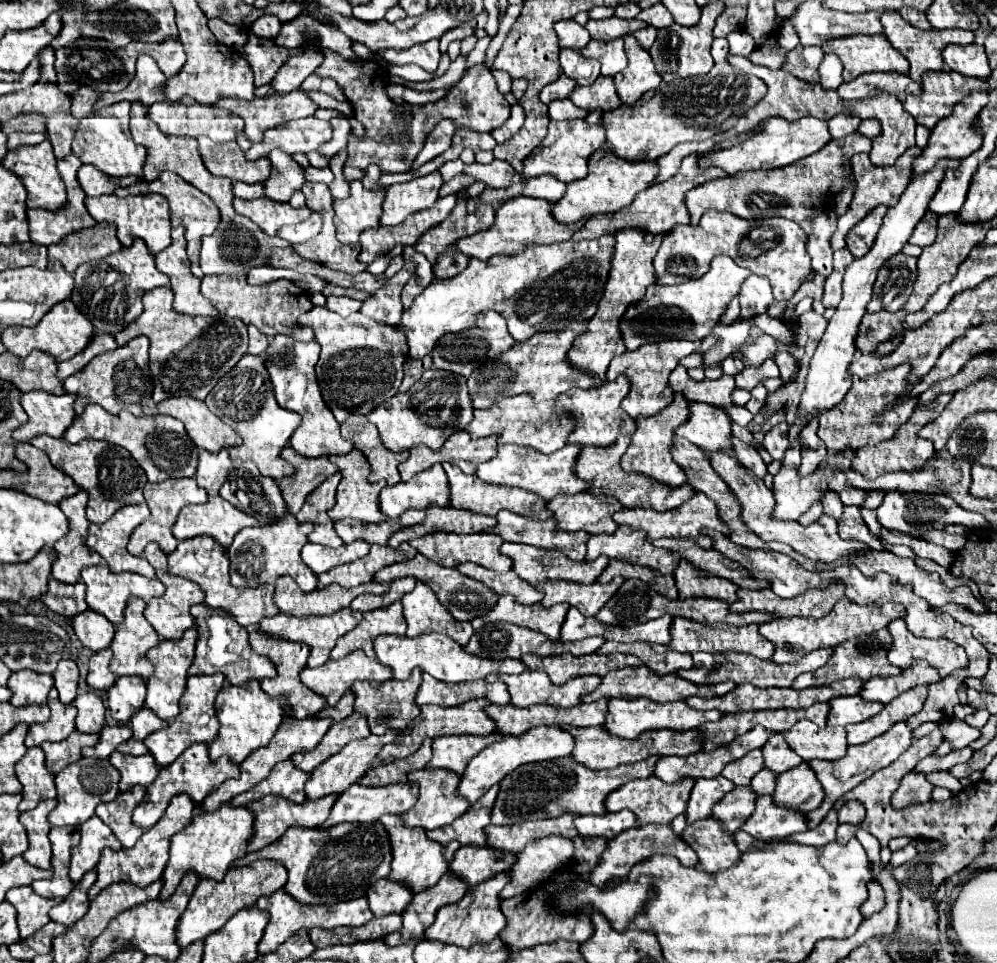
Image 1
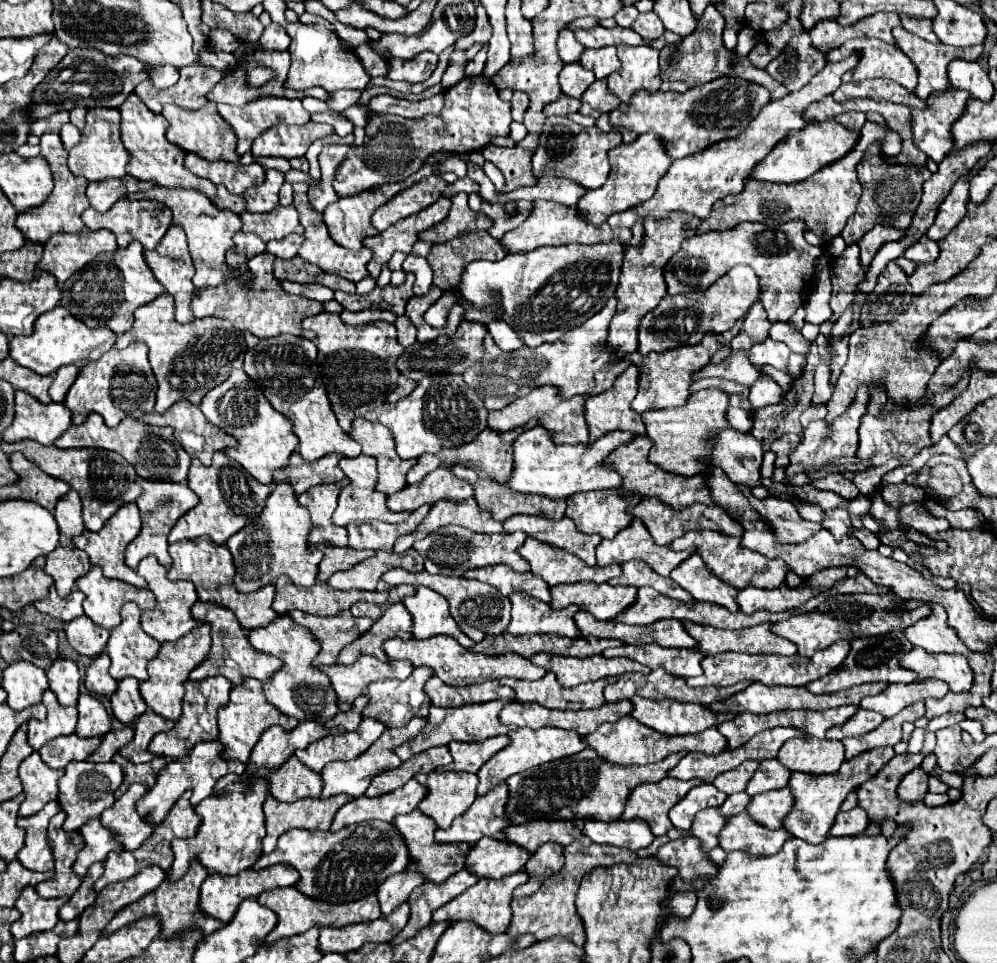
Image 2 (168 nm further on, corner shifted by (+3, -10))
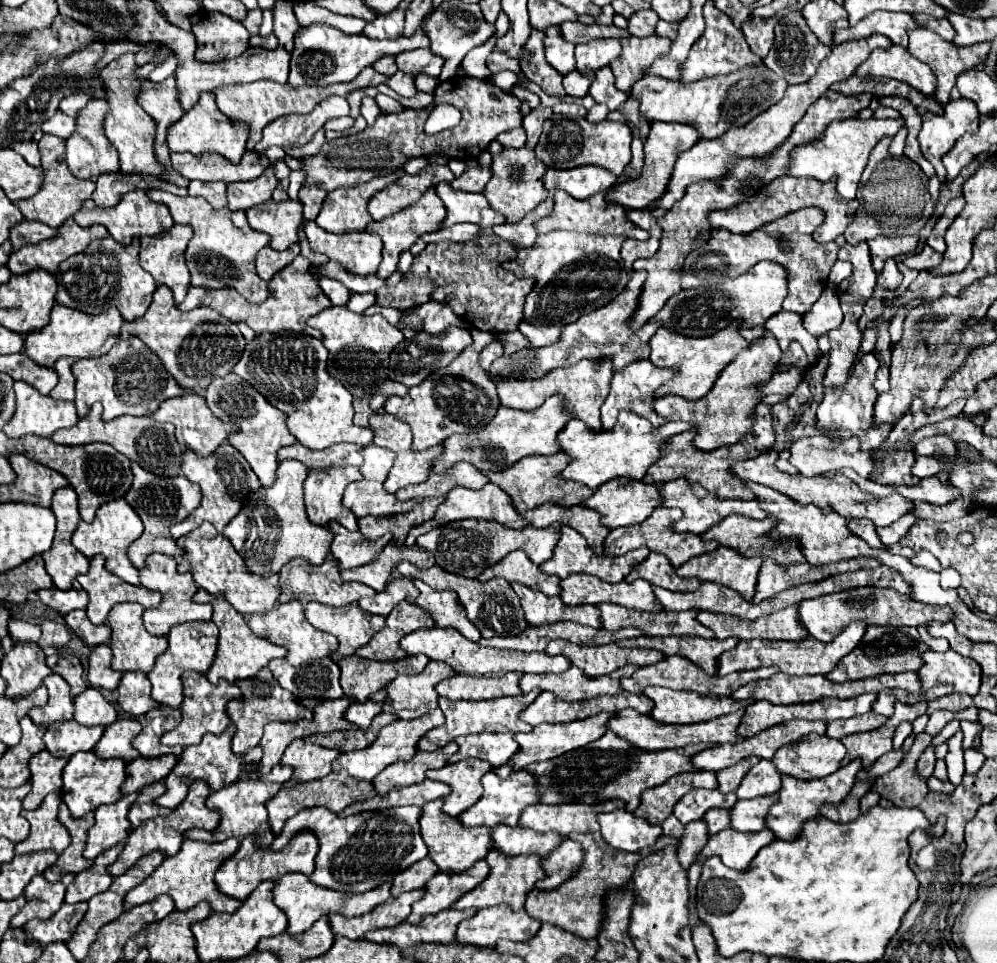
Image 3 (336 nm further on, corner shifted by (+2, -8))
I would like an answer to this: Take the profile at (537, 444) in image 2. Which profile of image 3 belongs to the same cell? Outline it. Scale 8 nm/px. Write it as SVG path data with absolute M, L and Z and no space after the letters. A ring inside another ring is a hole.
M622 410L618 414L618 422L610 432L596 432L592 434L584 422L570 420L560 432L558 432L558 444L566 456L570 456L568 466L558 472L560 480L574 480L580 482L592 490L602 486L604 482L612 478L634 478L640 480L648 466L656 462L660 456L660 446L666 438L680 434L684 430L690 430L688 422L666 422L660 428L654 428L646 418L640 418L632 412Z

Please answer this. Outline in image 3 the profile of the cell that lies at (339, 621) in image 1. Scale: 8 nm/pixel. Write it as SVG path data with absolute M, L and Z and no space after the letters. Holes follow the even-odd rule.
M308 602L304 606L304 616L314 628L330 632L338 638L338 652L332 654L334 660L354 654L384 626L386 620L384 616L374 616L360 610L356 602L342 608Z

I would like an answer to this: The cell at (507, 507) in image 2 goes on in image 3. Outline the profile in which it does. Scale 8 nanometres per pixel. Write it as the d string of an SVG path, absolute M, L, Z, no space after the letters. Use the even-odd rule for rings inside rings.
M558 452L552 456L522 458L520 462L516 462L516 466L510 466L498 472L484 472L484 476L496 486L500 486L512 498L516 512L524 514L526 510L534 510L546 502L558 504L562 508L570 508L584 502L588 496L592 496L594 490L588 490L588 486L580 486L578 482L552 482L552 474L556 474L556 470L562 470L562 468L564 468L564 454Z

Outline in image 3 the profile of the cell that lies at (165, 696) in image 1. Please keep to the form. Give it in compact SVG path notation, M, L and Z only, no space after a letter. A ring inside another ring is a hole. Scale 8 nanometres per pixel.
M196 620L188 624L180 624L170 630L168 634L168 650L156 658L154 668L148 672L148 680L152 684L152 698L158 704L170 706L174 710L182 704L182 674L188 670L206 672L214 660L216 654L216 642L218 642L218 628L212 620Z

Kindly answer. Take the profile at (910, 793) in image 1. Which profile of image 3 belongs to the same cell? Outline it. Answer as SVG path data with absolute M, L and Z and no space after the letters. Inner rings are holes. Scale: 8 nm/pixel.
M930 746L928 750L924 750L924 754L920 756L918 764L916 764L916 770L920 774L920 778L928 780L932 776L932 770L934 770L934 762L936 762L936 756L934 756L934 748Z

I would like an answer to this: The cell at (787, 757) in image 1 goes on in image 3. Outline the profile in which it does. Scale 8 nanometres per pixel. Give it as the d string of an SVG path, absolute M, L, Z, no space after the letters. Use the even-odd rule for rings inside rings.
M760 760L742 780L736 790L736 796L742 798L758 798L768 796L780 790L780 772L776 770L772 760Z

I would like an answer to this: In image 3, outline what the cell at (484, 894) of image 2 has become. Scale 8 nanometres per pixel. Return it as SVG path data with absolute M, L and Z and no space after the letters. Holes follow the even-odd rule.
M490 852L486 856L486 862L490 866L488 878L464 894L460 900L454 902L454 908L488 908L488 906L510 906L512 910L520 910L524 906L526 894L534 888L534 884L544 878L544 870L540 870L540 860L542 856L504 856Z

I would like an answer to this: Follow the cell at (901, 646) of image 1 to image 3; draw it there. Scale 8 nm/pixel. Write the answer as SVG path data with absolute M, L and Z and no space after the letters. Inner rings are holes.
M926 650L922 654L922 668L918 678L922 682L922 690L932 688L936 682L954 684L954 692L976 696L980 688L980 666L972 658L964 658L954 650L948 652L932 652Z

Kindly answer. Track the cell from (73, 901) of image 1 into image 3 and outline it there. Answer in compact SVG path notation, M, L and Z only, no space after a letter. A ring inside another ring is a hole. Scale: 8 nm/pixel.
M122 844L120 846L114 846L112 850L106 850L104 854L100 854L92 868L80 872L72 886L68 886L68 894L64 898L66 904L76 904L76 902L86 902L90 900L94 894L100 894L104 890L108 890L110 882L112 882L112 876L108 874L108 866L118 858L118 854L122 852Z

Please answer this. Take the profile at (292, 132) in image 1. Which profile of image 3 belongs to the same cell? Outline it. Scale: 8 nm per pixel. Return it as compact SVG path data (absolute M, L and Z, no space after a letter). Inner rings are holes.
M332 96L320 102L320 106L316 106L316 110L312 110L310 114L288 114L288 118L278 118L264 128L262 140L256 144L256 152L262 152L270 146L280 148L304 146L328 120L348 114L350 106L346 98Z

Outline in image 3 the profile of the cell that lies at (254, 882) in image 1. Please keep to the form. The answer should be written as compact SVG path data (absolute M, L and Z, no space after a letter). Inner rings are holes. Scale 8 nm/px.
M300 832L296 838L292 838L292 842L314 842L314 850L308 850L300 844L288 844L284 850L280 852L272 852L272 850L248 850L248 842L252 842L252 838L244 838L240 842L240 848L236 850L236 854L232 854L218 870L214 876L214 882L218 886L218 890L234 900L246 900L248 894L264 880L276 880L284 874L292 874L292 872L300 872L310 876L314 870L314 856L318 852L318 842L316 836L312 832Z

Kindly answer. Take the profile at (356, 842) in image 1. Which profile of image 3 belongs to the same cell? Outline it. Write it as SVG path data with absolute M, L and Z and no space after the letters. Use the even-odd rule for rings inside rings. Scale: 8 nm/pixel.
M322 806L308 808L286 822L282 834L276 836L270 848L282 850L300 830L312 830L318 838L318 854L316 872L310 876L310 882L336 892L362 894L390 882L400 870L406 870L428 854L418 828L420 810L420 806L400 806L338 818Z

